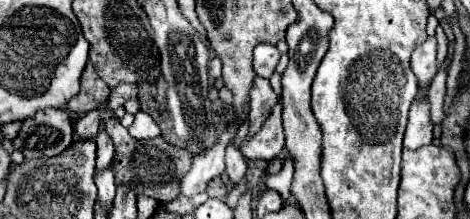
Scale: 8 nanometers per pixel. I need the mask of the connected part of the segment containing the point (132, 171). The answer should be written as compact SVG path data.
M113 116L105 122L105 132L111 136L115 144L115 158L113 158L113 172L117 186L133 186L137 194L145 194L155 198L157 202L171 202L179 196L179 178L189 170L191 156L185 154L183 148L167 144L161 136L153 140L153 146L145 142L137 142L129 136L127 128Z

